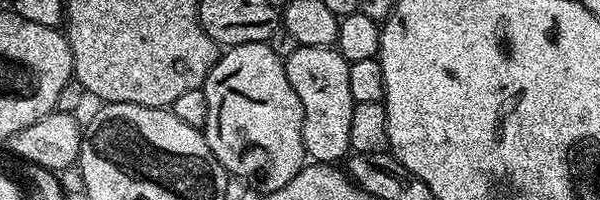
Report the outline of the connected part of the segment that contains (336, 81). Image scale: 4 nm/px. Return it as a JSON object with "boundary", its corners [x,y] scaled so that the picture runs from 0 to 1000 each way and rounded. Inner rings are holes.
{"boundary":[[[497,230],[492,260],[485,260],[482,290],[473,295],[478,400],[485,400],[485,440],[492,440],[492,480],[498,480],[498,520],[505,520],[508,565],[508,615],[505,620],[505,700],[508,705],[508,780],[522,820],[562,820],[583,765],[582,705],[585,700],[585,560],[588,555],[590,500],[585,480],[585,415],[578,405],[578,360],[582,355],[582,310],[555,230]]]}

